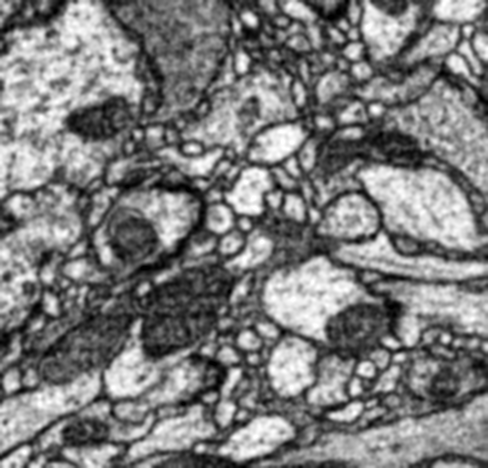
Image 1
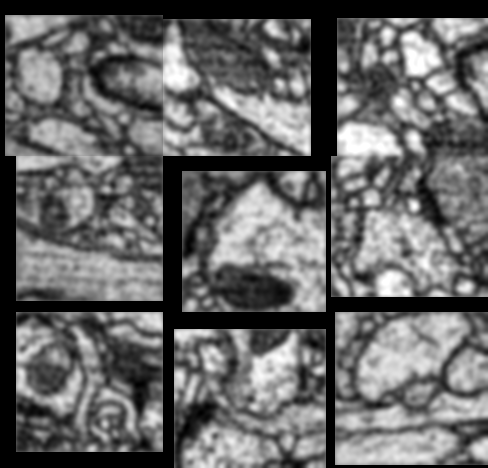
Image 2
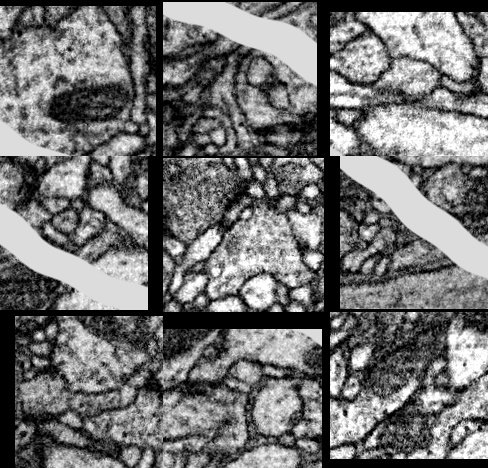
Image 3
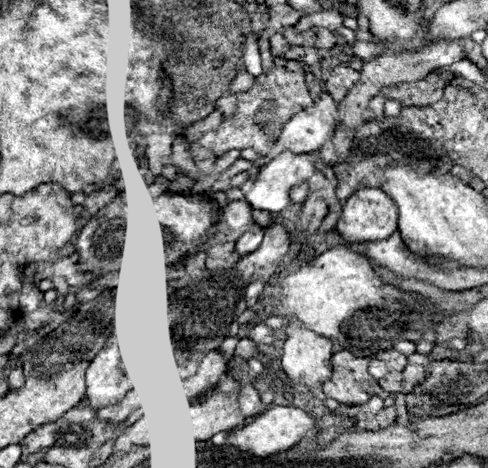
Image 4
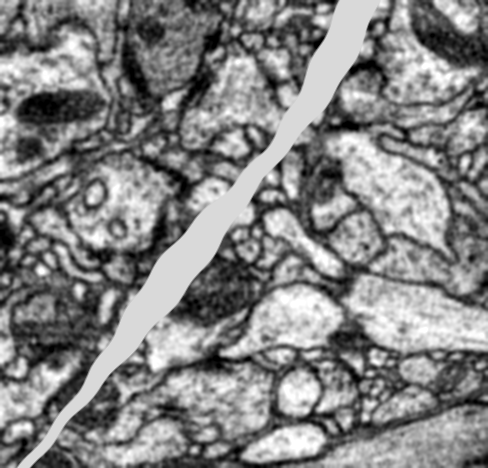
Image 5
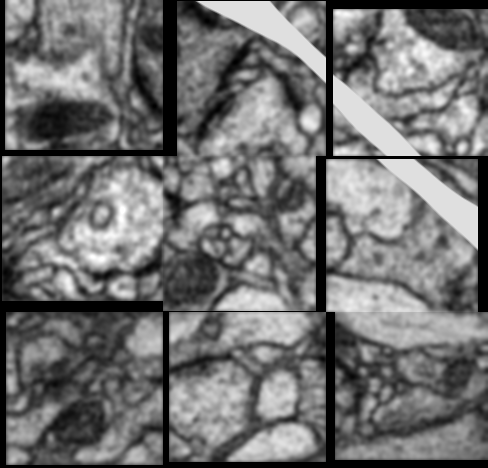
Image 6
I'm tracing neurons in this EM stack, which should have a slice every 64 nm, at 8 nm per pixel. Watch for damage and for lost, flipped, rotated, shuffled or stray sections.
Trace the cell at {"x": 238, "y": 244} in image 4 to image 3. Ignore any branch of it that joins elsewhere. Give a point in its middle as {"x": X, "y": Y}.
{"x": 68, "y": 223}

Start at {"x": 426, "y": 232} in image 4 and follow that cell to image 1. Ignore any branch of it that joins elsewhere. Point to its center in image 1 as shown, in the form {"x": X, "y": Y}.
{"x": 425, "y": 204}

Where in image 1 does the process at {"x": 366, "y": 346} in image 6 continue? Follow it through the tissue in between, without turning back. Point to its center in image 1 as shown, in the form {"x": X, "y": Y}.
{"x": 380, "y": 355}

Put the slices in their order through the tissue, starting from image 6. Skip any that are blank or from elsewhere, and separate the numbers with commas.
6, 5, 3, 2, 1, 4

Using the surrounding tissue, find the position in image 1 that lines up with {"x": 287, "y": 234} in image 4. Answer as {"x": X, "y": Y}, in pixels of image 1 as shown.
{"x": 270, "y": 240}

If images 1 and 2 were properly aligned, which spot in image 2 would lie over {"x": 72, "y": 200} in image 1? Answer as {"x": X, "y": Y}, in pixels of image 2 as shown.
{"x": 105, "y": 339}

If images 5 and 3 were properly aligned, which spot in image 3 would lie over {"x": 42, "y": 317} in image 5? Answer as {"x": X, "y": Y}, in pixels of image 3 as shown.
{"x": 378, "y": 344}

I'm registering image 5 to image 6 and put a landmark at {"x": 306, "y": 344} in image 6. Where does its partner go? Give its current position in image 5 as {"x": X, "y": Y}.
{"x": 324, "y": 348}

